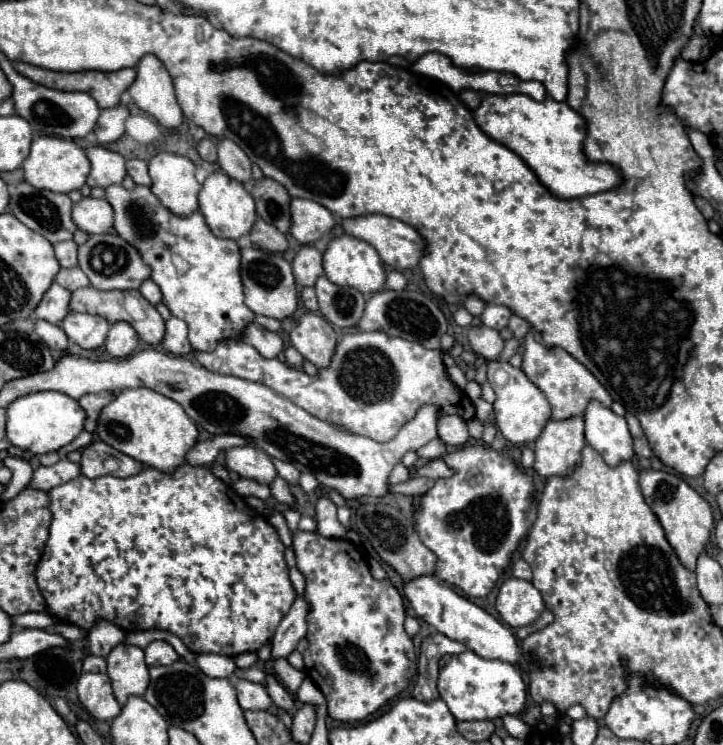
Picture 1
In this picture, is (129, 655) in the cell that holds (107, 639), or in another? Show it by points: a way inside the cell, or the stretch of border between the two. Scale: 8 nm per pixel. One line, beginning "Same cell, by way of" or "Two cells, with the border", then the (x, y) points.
Two cells, with the border (106, 657), (116, 646), (118, 646), (118, 644), (123, 643)

